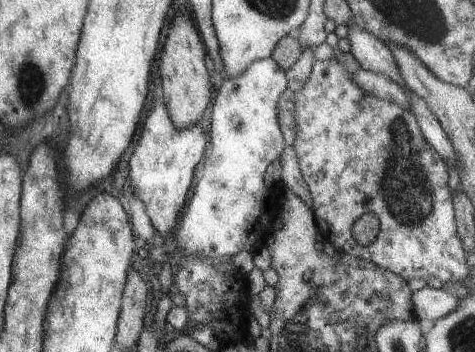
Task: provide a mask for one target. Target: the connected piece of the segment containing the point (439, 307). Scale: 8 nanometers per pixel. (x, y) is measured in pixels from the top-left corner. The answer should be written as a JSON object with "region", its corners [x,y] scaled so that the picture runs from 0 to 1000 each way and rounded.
{"region":[[[895,813],[867,827],[865,855],[872,866],[869,895],[876,906],[916,912],[958,878],[966,852],[928,818]]]}

